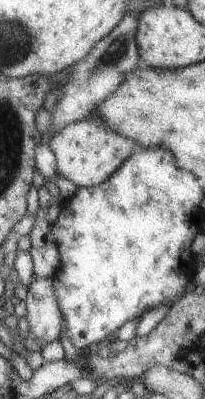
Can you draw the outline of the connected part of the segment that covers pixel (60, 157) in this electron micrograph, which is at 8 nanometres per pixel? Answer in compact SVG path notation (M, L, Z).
M86 117L64 126L49 141L56 158L57 175L68 179L78 189L100 185L109 178L128 157L139 150L136 141L106 129L98 117Z

